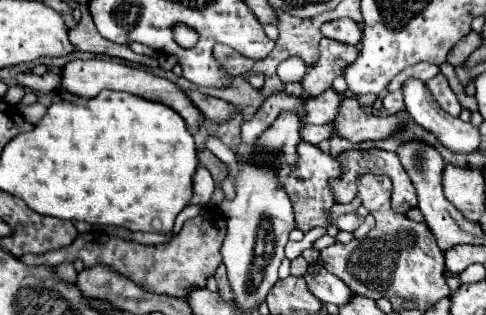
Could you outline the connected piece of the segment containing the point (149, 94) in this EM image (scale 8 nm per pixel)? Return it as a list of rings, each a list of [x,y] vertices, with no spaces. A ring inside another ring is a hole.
[[[76,59],[76,61],[70,61],[62,71],[62,87],[68,89],[70,93],[78,95],[78,97],[84,97],[84,99],[92,99],[104,89],[124,91],[124,93],[132,93],[132,95],[138,95],[142,99],[158,101],[158,103],[164,103],[164,105],[172,107],[186,121],[188,127],[200,127],[202,121],[204,121],[204,115],[196,109],[196,105],[190,101],[190,97],[176,83],[172,83],[164,77],[158,77],[154,73],[148,73],[144,69],[124,65],[124,63],[102,61],[102,59],[90,59],[90,61],[78,61]]]

